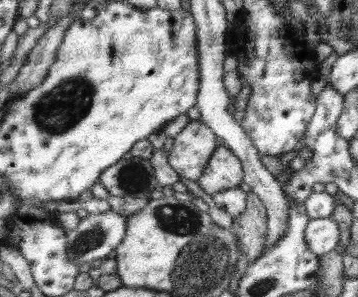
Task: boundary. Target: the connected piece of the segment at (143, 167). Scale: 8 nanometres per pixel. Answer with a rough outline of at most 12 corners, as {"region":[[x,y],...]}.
{"region":[[133,156],[103,173],[112,196],[151,198],[160,182],[151,161]]}

